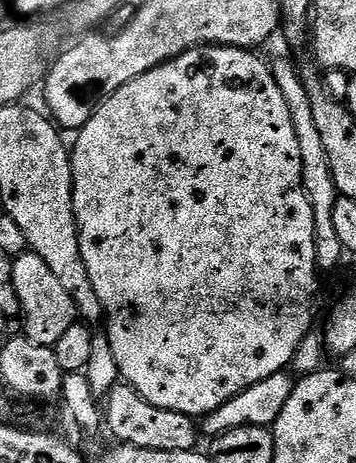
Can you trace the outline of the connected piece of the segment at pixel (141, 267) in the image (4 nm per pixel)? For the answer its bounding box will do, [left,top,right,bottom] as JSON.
[70,44,321,418]

